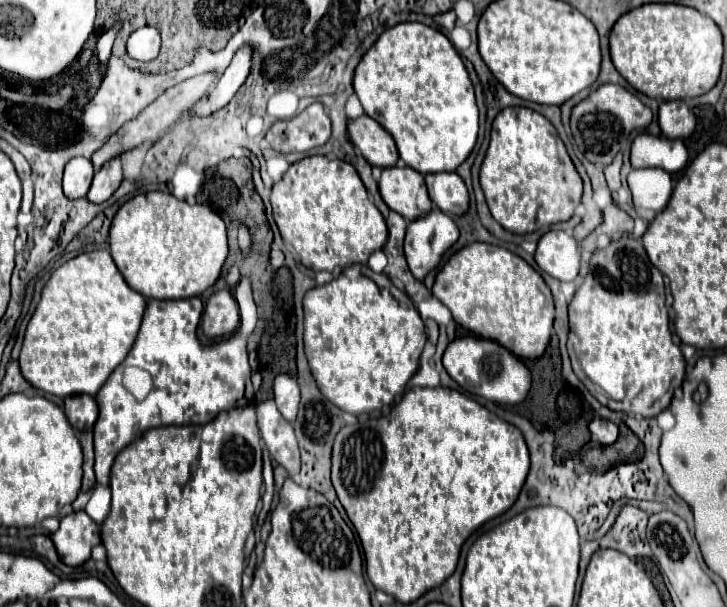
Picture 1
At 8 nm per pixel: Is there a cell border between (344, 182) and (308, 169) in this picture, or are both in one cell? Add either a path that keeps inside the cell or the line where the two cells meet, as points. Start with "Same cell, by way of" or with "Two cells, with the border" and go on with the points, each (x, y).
Same cell, by way of (314, 177)

